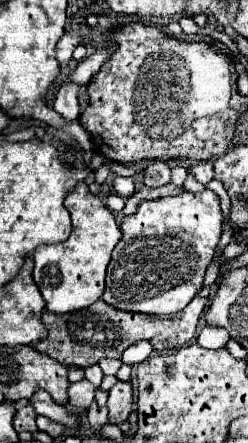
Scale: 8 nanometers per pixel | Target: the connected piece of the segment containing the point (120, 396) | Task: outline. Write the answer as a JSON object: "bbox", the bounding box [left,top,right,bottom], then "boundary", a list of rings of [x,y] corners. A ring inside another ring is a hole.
{"bbox":[108,382,132,424],"boundary":[[[118,382],[108,394],[108,418],[110,424],[122,424],[132,412],[132,386],[128,382]]]}

